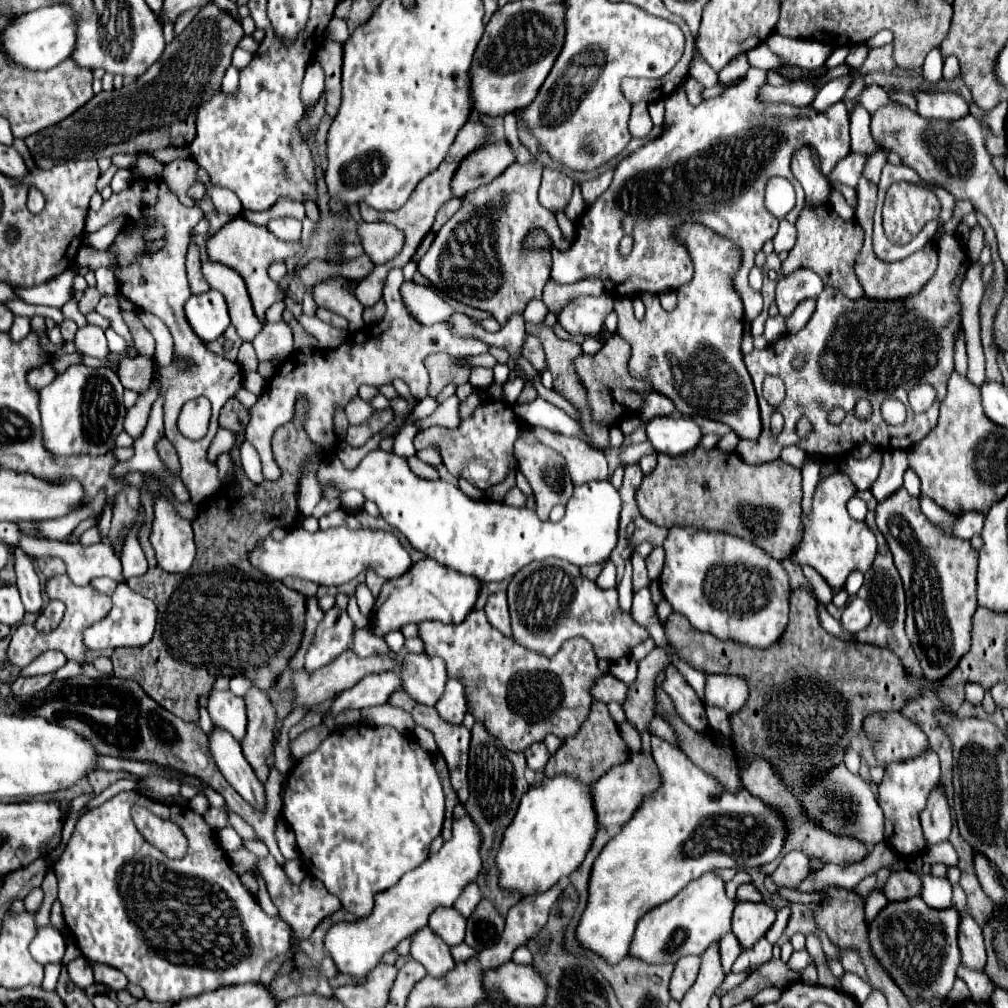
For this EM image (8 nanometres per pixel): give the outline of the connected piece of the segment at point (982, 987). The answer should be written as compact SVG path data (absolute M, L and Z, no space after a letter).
M960 964L956 970L956 976L966 982L968 990L972 994L972 1000L976 1000L976 1002L990 1000L990 992L994 990L994 984L988 980L988 976L984 972L972 972L968 968L962 968L962 964Z

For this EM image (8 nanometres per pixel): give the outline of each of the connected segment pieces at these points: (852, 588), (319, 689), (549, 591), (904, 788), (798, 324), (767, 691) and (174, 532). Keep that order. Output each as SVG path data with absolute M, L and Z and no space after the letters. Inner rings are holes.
M852 572L852 574L850 574L850 578L848 578L848 582L846 582L846 592L848 592L848 596L854 596L854 594L860 590L862 580L864 580L864 576L862 576L860 572Z
M346 650L336 660L332 660L330 664L326 664L324 668L318 668L312 674L308 674L306 670L292 672L290 668L286 668L284 674L280 676L280 680L270 690L270 696L276 700L280 696L280 692L284 692L288 686L294 686L294 690L296 690L296 706L312 708L314 704L320 704L324 700L330 700L330 698L338 696L340 692L352 688L366 674L378 674L378 672L384 672L384 670L394 670L396 666L400 666L400 660L402 660L400 656L396 656L396 658L390 658L390 656L368 656L368 658L360 658L352 650Z
M548 558L522 568L508 586L508 606L514 640L542 656L552 656L564 640L582 636L592 642L598 658L616 662L648 638L648 632L618 608L618 592L614 588L598 588L596 582L584 578L580 568L566 560Z
M934 750L900 764L888 764L884 780L878 784L878 804L886 816L886 842L900 858L916 858L926 850L926 840L920 828L920 812L930 790L940 780L940 764Z
M804 300L804 302L800 302L798 308L794 310L794 314L790 318L786 318L788 332L798 332L800 328L804 328L804 324L810 320L814 308L816 308L816 300Z
M792 592L792 612L784 636L766 650L756 650L748 646L738 646L734 642L722 642L712 634L698 632L682 614L670 614L664 624L666 636L676 648L678 656L700 670L700 672L718 672L718 674L738 674L746 678L750 686L750 698L746 706L730 716L732 722L732 740L742 758L764 756L772 762L774 770L788 786L800 786L818 778L828 768L836 766L844 758L844 750L850 746L856 730L860 732L864 718L876 712L898 712L910 696L916 692L916 680L908 676L894 656L886 648L878 648L862 642L842 642L830 636L818 620L816 600L804 592ZM700 640L700 662L696 662L696 650Z
M160 496L154 504L154 522L150 534L158 566L166 572L186 572L196 556L190 520L180 518L174 506Z

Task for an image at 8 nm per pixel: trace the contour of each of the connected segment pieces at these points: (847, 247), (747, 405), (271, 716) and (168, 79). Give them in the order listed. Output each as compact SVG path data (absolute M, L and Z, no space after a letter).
M806 204L796 226L800 234L798 234L796 246L790 250L788 258L782 262L782 274L790 274L796 268L810 268L818 272L818 276L826 286L838 288L846 298L852 298L852 300L864 298L864 290L854 274L854 264L864 240L864 232L860 224L854 220L850 222L842 220L830 206L812 208L810 204Z
M686 224L678 232L678 240L688 248L692 256L694 278L690 284L678 288L678 304L672 312L664 312L660 308L658 296L648 292L640 294L640 300L646 306L644 320L634 318L630 300L622 298L614 302L614 310L618 314L618 334L624 340L628 340L628 344L632 346L628 368L632 376L636 376L638 380L648 380L652 390L668 396L674 402L676 410L682 412L684 416L706 416L706 418L728 424L742 438L756 440L762 430L760 408L758 408L756 392L752 386L752 378L748 376L748 370L742 362L740 338L744 330L744 308L742 308L740 294L734 288L734 274L738 266L742 264L742 252L732 240L718 236L716 232L696 224Z
M252 686L246 696L246 710L248 710L248 732L246 738L240 742L244 758L252 766L254 774L260 782L268 780L268 766L266 758L272 752L274 744L274 726L276 726L276 712L274 702L268 692Z
M212 2L206 4L200 10L200 14L192 20L192 24L180 36L176 36L170 44L166 44L162 58L152 68L148 68L146 74L136 78L136 82L122 86L122 90L118 92L116 90L100 92L66 120L28 136L24 142L36 166L48 170L56 164L64 164L70 160L102 158L102 156L114 156L120 152L122 154L148 152L148 150L158 150L166 146L188 146L196 134L196 124L194 124L196 110L200 108L200 104L208 100L210 92L222 82L224 72L230 66L230 56L242 36L244 36L242 26L232 16L220 12Z

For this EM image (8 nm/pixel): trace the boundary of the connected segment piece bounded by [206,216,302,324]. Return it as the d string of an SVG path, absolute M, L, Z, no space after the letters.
M234 216L228 224L224 224L216 234L212 234L206 240L206 252L212 260L220 260L220 264L228 264L228 266L236 268L236 272L240 272L240 276L244 276L252 304L254 304L254 312L262 320L262 324L266 322L266 316L264 316L266 310L274 302L286 300L286 294L282 294L280 288L268 276L270 264L272 262L286 262L288 258L296 256L300 250L302 250L300 242L276 240L276 236L272 236L272 232L268 232L268 228L254 226L254 224L246 222L242 216Z

